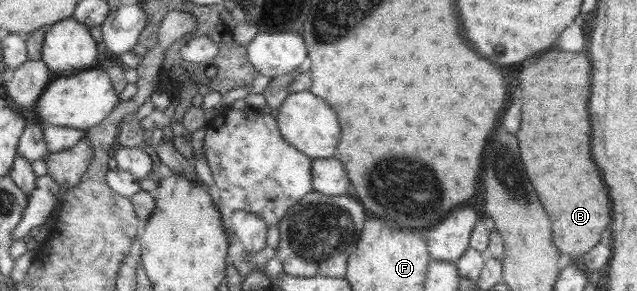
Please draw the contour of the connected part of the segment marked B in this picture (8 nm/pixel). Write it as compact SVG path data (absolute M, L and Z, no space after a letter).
M551 51L541 55L537 63L525 67L519 75L523 91L521 129L517 133L521 161L539 199L551 217L553 242L561 253L578 259L599 243L601 233L611 223L609 195L599 177L597 165L591 161L591 123L587 113L591 85L591 63L585 53Z

